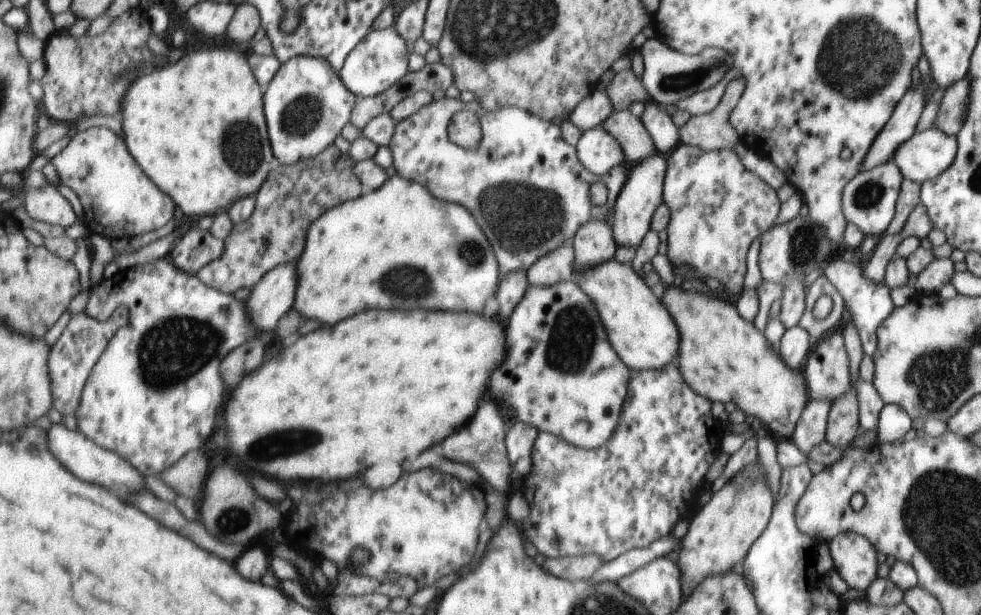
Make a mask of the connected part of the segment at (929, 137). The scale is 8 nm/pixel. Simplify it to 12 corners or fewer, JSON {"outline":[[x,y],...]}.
{"outline":[[932,127],[914,133],[891,159],[922,185],[953,165],[957,137]]}

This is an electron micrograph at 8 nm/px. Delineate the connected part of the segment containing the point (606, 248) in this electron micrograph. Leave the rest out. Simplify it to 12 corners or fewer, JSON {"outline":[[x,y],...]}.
{"outline":[[590,220],[573,238],[574,266],[592,270],[614,258],[610,221]]}

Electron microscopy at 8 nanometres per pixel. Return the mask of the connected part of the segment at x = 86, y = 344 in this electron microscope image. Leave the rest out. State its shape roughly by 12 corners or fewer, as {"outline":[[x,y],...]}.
{"outline":[[86,311],[52,345],[54,406],[76,415],[111,338],[129,322]]}

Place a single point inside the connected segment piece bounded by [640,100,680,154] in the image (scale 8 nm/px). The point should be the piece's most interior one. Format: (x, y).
(661, 128)

